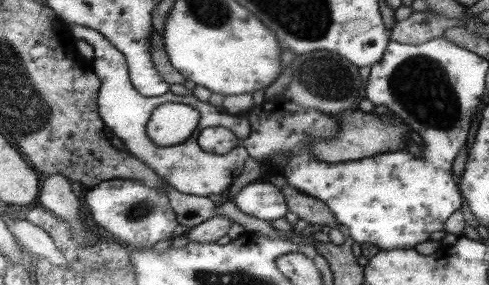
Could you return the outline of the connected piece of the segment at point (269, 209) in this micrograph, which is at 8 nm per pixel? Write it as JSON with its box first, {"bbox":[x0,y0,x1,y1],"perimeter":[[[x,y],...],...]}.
{"bbox":[230,179,288,221],"perimeter":[[[268,179],[248,183],[246,187],[238,187],[238,193],[230,197],[230,201],[246,215],[254,215],[264,221],[274,221],[284,217],[288,211],[286,197],[280,189],[270,185]]]}

